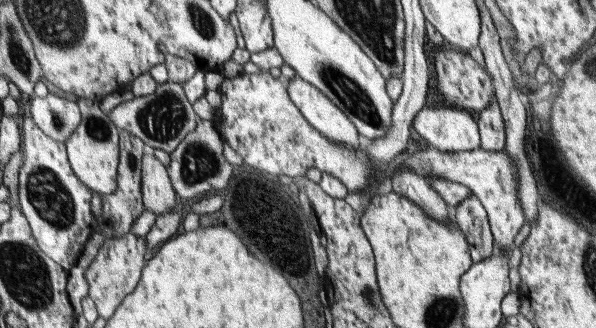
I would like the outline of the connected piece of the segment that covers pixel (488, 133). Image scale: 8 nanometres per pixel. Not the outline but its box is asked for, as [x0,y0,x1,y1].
[478,103,504,151]

